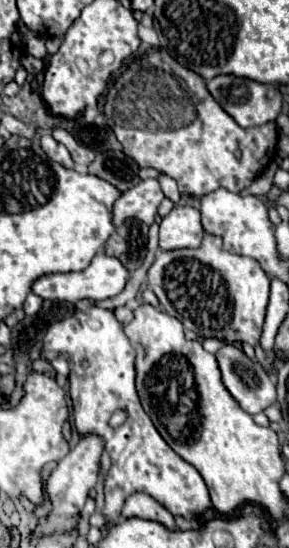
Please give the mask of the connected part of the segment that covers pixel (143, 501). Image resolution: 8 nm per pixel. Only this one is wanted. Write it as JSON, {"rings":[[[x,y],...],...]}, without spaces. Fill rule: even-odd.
{"rings":[[[133,493],[131,497],[127,497],[121,515],[123,515],[123,517],[155,519],[155,521],[163,523],[165,527],[175,529],[173,515],[171,515],[159,501],[155,501],[155,499],[153,499],[151,495],[147,495],[147,493]]]}

